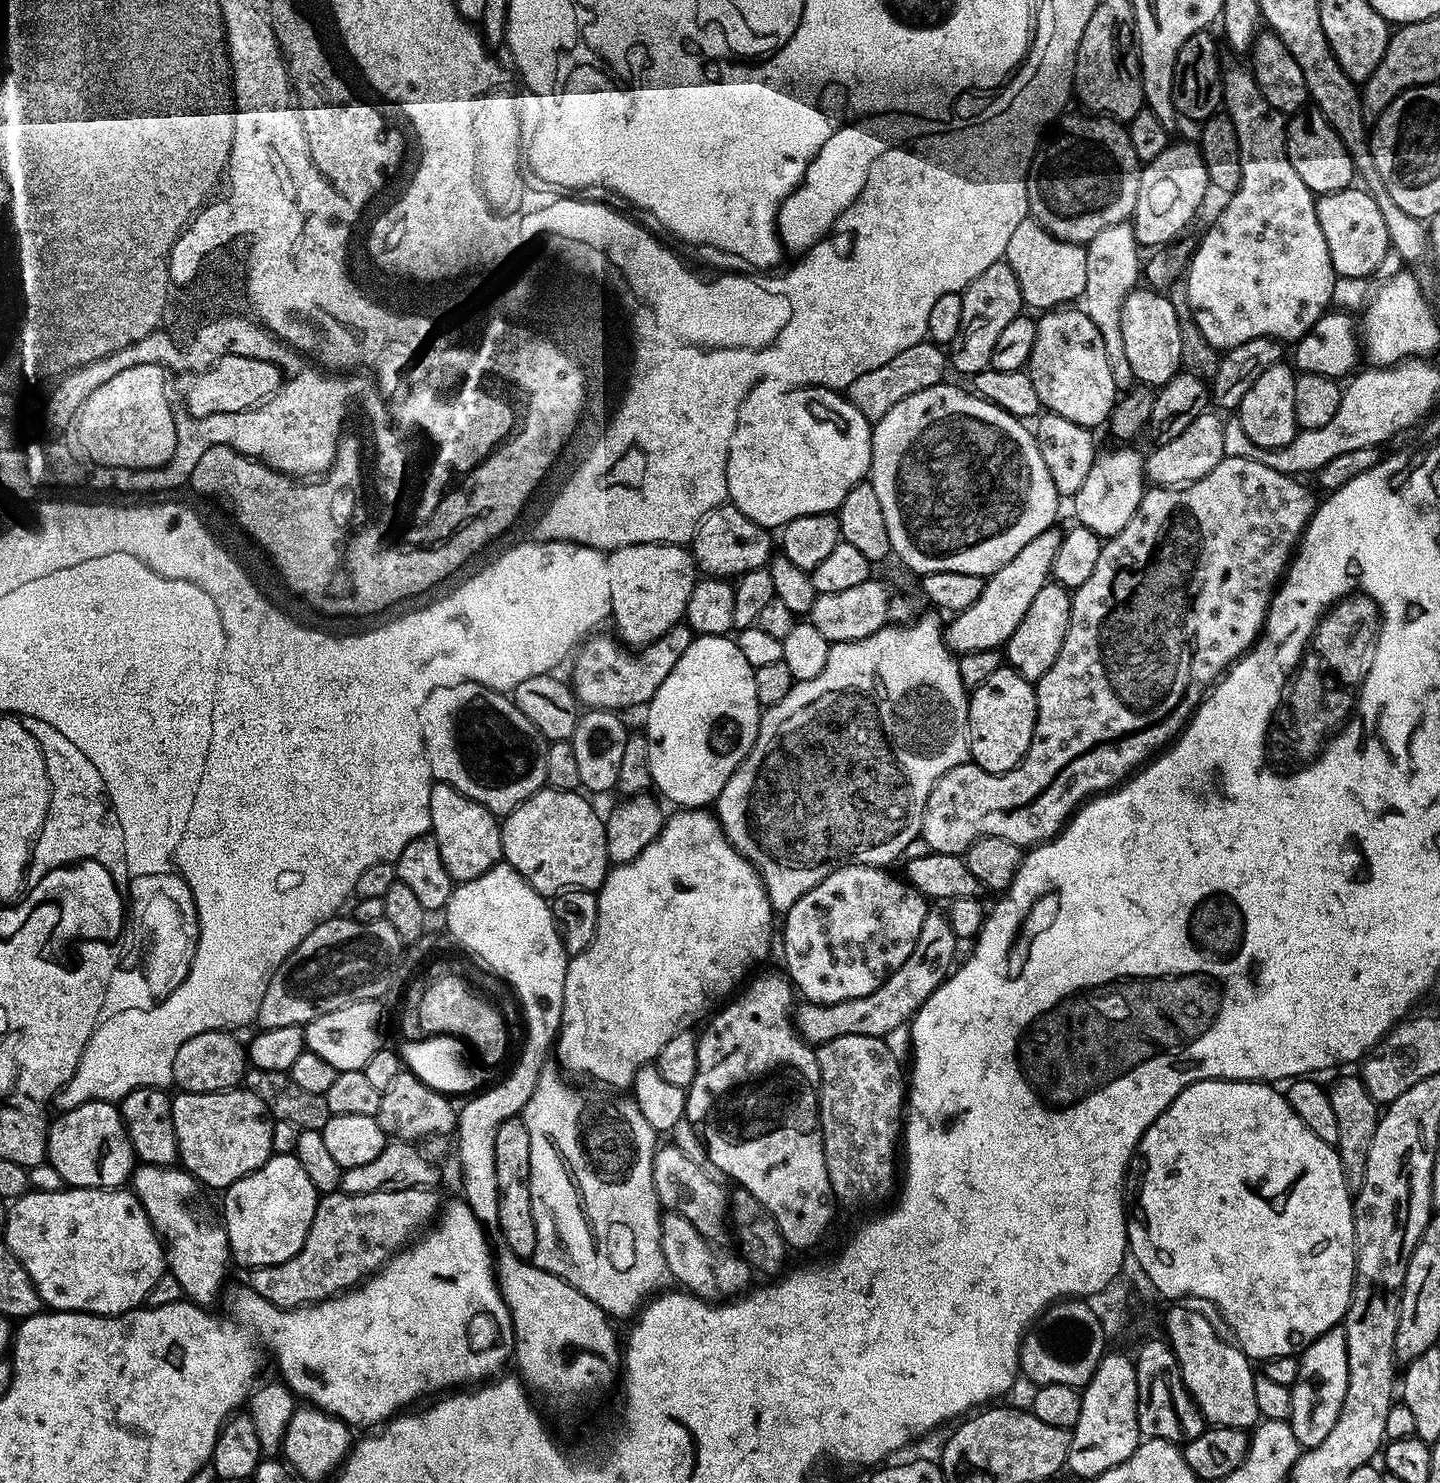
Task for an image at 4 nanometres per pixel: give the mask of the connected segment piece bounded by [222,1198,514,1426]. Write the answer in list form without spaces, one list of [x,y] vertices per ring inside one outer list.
[[[456,1198],[449,1204],[447,1201],[435,1223],[419,1238],[413,1239],[411,1243],[401,1248],[379,1272],[369,1276],[367,1280],[357,1284],[356,1287],[349,1288],[347,1292],[341,1292],[339,1296],[332,1296],[328,1300],[321,1300],[319,1304],[310,1304],[302,1308],[279,1308],[266,1302],[266,1298],[262,1298],[252,1288],[241,1286],[241,1288],[232,1289],[229,1287],[223,1293],[222,1304],[224,1300],[238,1331],[253,1336],[258,1343],[265,1344],[272,1351],[272,1356],[276,1359],[277,1366],[280,1367],[279,1379],[287,1384],[293,1396],[307,1402],[313,1408],[318,1408],[322,1412],[329,1412],[330,1415],[338,1417],[339,1420],[344,1421],[349,1426],[355,1426],[355,1424],[380,1426],[391,1420],[401,1410],[420,1402],[415,1402],[415,1400],[420,1400],[423,1396],[429,1395],[428,1397],[431,1397],[433,1394],[444,1394],[449,1390],[459,1389],[461,1386],[472,1386],[477,1382],[487,1381],[501,1371],[499,1368],[507,1360],[509,1363],[514,1352],[512,1319],[500,1294],[500,1285],[496,1282],[493,1253],[491,1251],[488,1253],[484,1246],[484,1232],[485,1229],[474,1218],[467,1202],[462,1198]]]

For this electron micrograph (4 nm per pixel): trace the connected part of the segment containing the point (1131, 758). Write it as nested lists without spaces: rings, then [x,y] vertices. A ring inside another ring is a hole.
[[[1225,456],[1218,462],[1218,466],[1214,466],[1214,470],[1210,470],[1210,474],[1198,478],[1193,484],[1179,488],[1149,487],[1134,518],[1126,522],[1126,526],[1118,535],[1103,541],[1098,554],[1098,566],[1094,566],[1094,574],[1090,574],[1090,578],[1086,578],[1086,582],[1082,582],[1082,586],[1071,593],[1070,626],[1066,630],[1062,650],[1058,650],[1054,666],[1050,666],[1050,670],[1046,670],[1046,674],[1042,674],[1034,684],[1036,725],[1024,759],[1008,772],[987,772],[971,762],[946,770],[946,774],[942,774],[942,778],[934,782],[926,798],[926,810],[922,814],[920,836],[927,842],[929,849],[958,856],[984,836],[1008,839],[1019,846],[1043,844],[1068,823],[1072,813],[1083,801],[1115,789],[1133,769],[1151,760],[1161,749],[1171,744],[1173,739],[1184,731],[1184,726],[1195,712],[1197,704],[1204,699],[1212,685],[1227,672],[1234,661],[1239,660],[1256,643],[1260,633],[1264,631],[1264,620],[1268,617],[1272,594],[1295,553],[1300,537],[1304,535],[1305,526],[1318,507],[1318,496],[1302,481],[1304,480],[1295,475],[1272,470],[1260,461]]]

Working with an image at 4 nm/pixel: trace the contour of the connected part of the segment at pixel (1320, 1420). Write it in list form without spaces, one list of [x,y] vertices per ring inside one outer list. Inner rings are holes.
[[[1337,1326],[1326,1330],[1319,1340],[1308,1345],[1304,1355],[1299,1357],[1300,1373],[1292,1384],[1292,1414],[1290,1423],[1298,1438],[1301,1449],[1317,1448],[1334,1430],[1334,1422],[1338,1422],[1340,1407],[1348,1389],[1348,1353],[1344,1350],[1346,1334],[1343,1327]],[[1328,1344],[1336,1344],[1328,1348]]]

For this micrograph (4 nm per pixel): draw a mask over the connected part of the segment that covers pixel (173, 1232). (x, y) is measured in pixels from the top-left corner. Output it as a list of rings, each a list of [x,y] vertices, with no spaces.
[[[140,1164],[132,1169],[130,1188],[142,1202],[152,1229],[166,1249],[167,1271],[178,1280],[183,1295],[201,1306],[212,1306],[215,1300],[217,1303],[230,1265],[228,1234],[217,1221],[215,1224],[210,1217],[200,1213],[196,1205],[196,1177],[180,1166],[163,1168]]]

